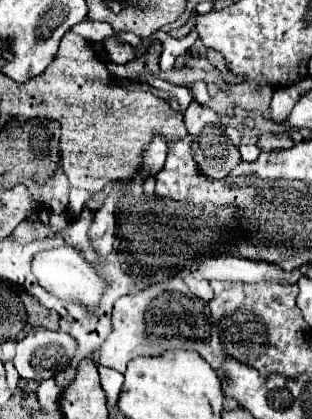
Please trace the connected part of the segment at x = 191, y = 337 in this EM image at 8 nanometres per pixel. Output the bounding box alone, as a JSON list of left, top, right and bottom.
[99,276,225,372]

